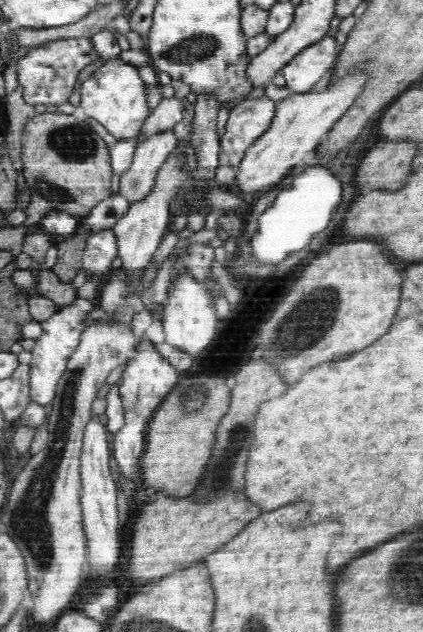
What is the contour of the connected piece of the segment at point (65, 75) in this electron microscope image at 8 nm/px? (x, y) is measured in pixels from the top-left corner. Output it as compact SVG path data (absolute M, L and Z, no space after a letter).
M88 37L59 38L27 48L25 52L25 56L16 63L17 80L23 90L24 103L33 107L36 104L58 106L68 102L70 95L76 90L76 82L79 83L80 71L99 58Z

